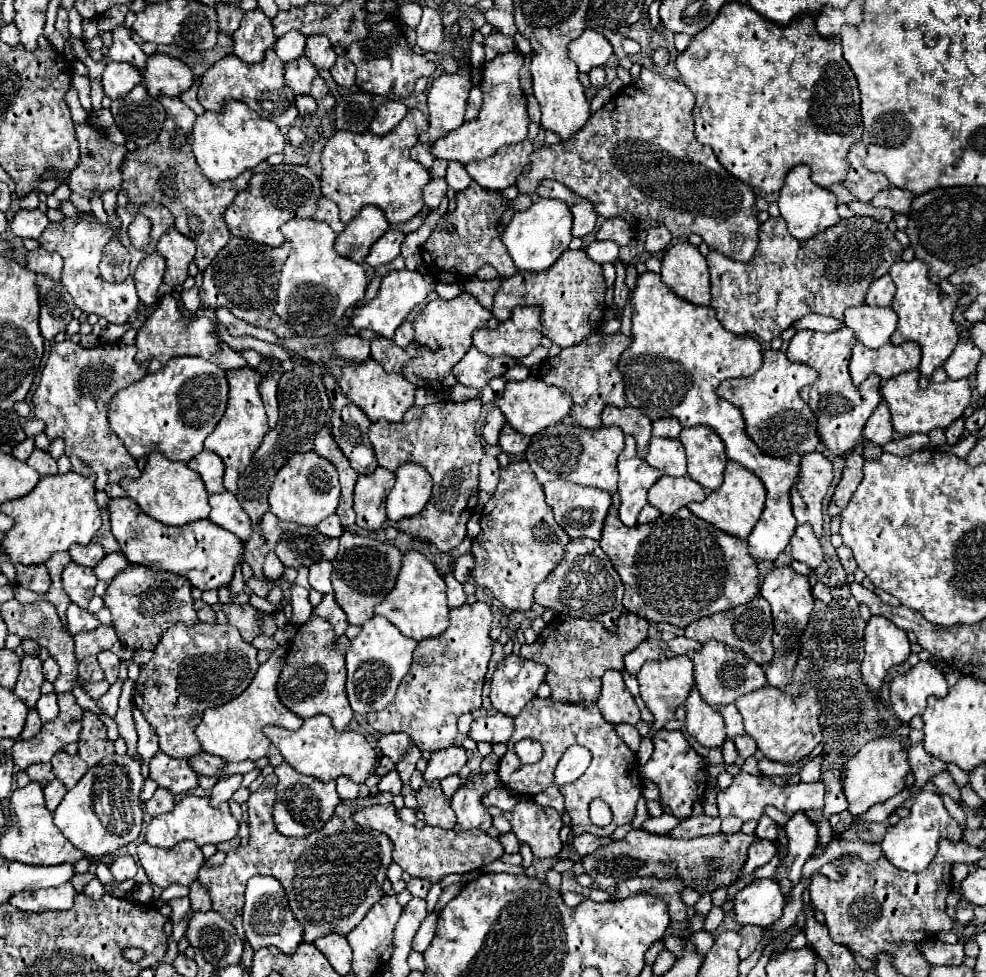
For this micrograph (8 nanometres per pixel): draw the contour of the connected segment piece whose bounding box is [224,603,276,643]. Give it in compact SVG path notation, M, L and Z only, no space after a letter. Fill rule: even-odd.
M244 603L244 605L224 605L224 613L230 619L230 625L234 625L242 633L242 639L248 641L248 643L252 643L252 639L256 635L260 635L262 631L266 635L274 635L276 633L274 617L268 617L268 615L260 613L250 603Z

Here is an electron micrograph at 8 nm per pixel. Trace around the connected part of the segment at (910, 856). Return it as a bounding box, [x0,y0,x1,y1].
[882,791,960,873]

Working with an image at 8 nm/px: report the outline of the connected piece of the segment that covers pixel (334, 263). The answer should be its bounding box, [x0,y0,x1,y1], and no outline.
[276,219,368,335]

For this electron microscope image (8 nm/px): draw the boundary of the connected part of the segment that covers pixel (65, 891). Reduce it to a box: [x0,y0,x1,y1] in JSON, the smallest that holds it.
[10,883,76,913]

